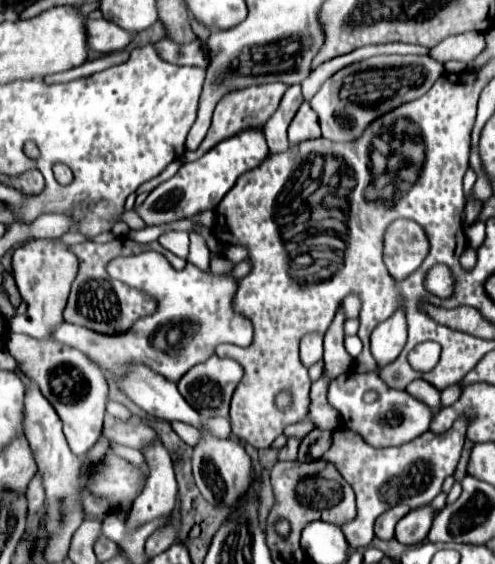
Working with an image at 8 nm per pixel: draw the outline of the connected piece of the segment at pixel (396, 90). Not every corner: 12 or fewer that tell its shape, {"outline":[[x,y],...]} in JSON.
{"outline":[[371,58],[321,88],[323,138],[355,142],[373,120],[421,98],[443,66]]}

